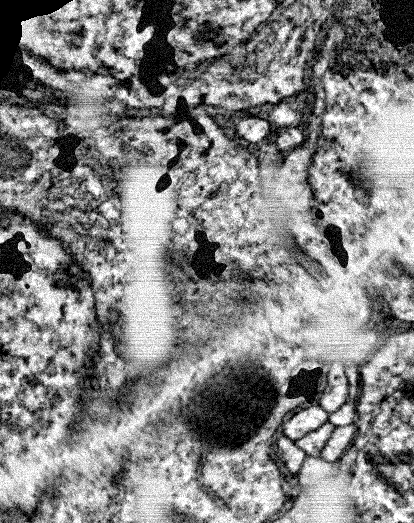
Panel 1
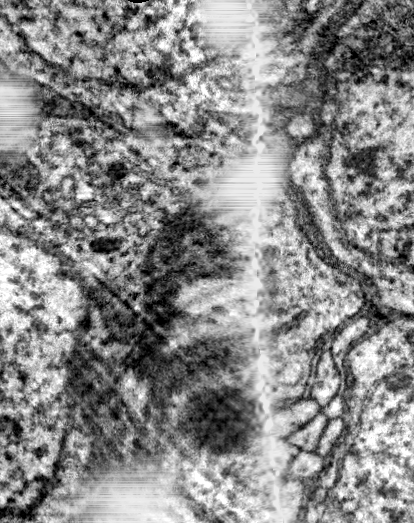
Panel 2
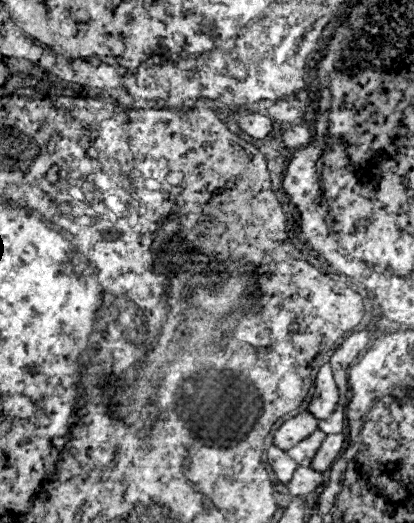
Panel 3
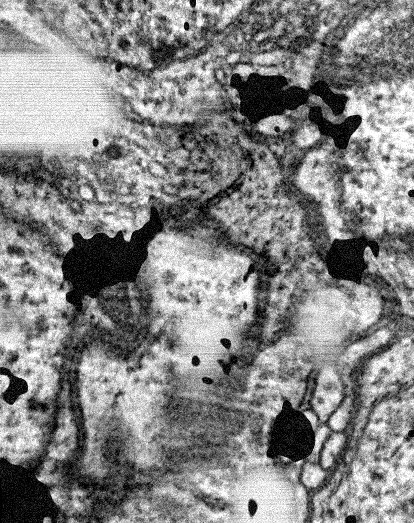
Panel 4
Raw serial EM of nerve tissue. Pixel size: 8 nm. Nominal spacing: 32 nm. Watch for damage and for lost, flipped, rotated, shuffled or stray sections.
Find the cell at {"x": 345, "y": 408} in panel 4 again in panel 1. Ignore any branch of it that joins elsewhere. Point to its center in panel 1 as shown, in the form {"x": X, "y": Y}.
{"x": 344, "y": 417}

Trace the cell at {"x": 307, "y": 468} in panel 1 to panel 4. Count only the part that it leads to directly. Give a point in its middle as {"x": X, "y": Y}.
{"x": 312, "y": 476}

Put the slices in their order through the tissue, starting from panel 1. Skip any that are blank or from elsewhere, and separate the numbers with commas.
1, 3, 2, 4

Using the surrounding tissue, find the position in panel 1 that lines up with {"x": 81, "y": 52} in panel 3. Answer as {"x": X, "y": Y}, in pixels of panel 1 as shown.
{"x": 74, "y": 63}

